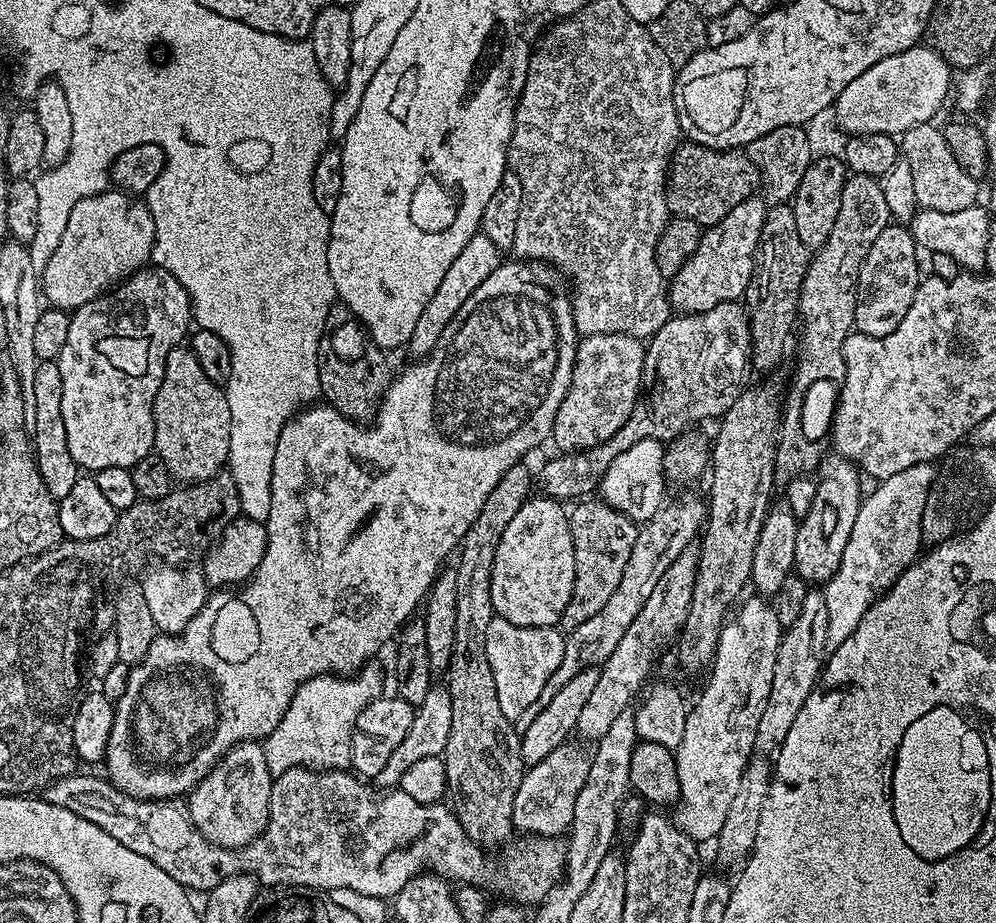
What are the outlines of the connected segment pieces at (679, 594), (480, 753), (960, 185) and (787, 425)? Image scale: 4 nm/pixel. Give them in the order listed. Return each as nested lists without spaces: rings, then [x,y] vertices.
[[[685,552],[670,564],[669,570],[666,570],[661,578],[658,578],[653,593],[638,612],[638,617],[631,622],[626,634],[622,634],[622,639],[614,648],[610,658],[601,665],[598,683],[586,700],[586,705],[582,706],[576,722],[578,736],[592,740],[591,742],[599,740],[609,730],[611,723],[631,707],[635,701],[634,694],[650,672],[652,654],[663,642],[670,639],[673,641],[679,635],[680,627],[686,620],[690,598],[693,597],[698,560],[697,553]]]
[[[525,459],[510,466],[510,470],[498,478],[498,486],[490,490],[486,502],[482,502],[482,510],[478,510],[478,518],[474,518],[470,530],[466,530],[458,549],[460,561],[454,565],[458,618],[454,622],[454,654],[446,673],[454,722],[450,722],[450,742],[446,742],[443,760],[447,787],[457,792],[454,803],[456,816],[469,838],[485,849],[495,844],[503,845],[509,839],[508,831],[514,828],[514,798],[526,771],[520,753],[520,732],[515,723],[502,714],[502,706],[498,706],[494,674],[486,654],[486,630],[490,630],[494,615],[494,554],[498,554],[498,542],[502,534],[506,534],[506,526],[514,522],[514,514],[518,514],[533,495],[532,488],[534,492],[534,468],[532,472]]]
[[[932,122],[919,124],[902,136],[902,159],[910,162],[917,205],[936,211],[966,210],[977,203],[977,177],[966,174],[966,170],[954,162],[954,154],[950,154],[950,146],[946,146],[943,131],[934,125]]]
[[[849,175],[848,181],[844,183],[842,190],[842,206],[838,208],[838,218],[834,222],[834,230],[830,230],[830,238],[821,248],[815,249],[814,255],[808,261],[806,278],[800,287],[800,307],[798,309],[798,320],[802,325],[804,323],[804,333],[800,336],[800,358],[794,368],[792,384],[785,393],[782,402],[781,425],[778,434],[778,440],[788,440],[788,432],[792,436],[800,436],[804,444],[812,442],[812,452],[822,452],[822,446],[819,441],[806,438],[802,432],[802,402],[810,387],[819,379],[831,380],[833,383],[841,383],[845,378],[845,358],[844,358],[844,340],[850,335],[854,328],[856,319],[856,297],[850,294],[850,284],[843,280],[844,276],[844,259],[848,256],[848,251],[855,246],[859,240],[871,242],[882,234],[882,230],[887,228],[892,215],[890,206],[886,206],[886,194],[884,193],[883,183],[874,176],[857,176]]]

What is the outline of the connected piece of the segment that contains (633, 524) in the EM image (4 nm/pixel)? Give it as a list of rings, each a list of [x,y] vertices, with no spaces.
[[[584,498],[576,506],[568,517],[574,546],[574,586],[570,602],[566,602],[566,610],[560,615],[559,627],[565,633],[582,626],[582,622],[594,618],[594,614],[606,606],[618,582],[622,582],[622,574],[626,571],[626,562],[630,562],[630,550],[634,550],[638,531],[637,521],[614,510],[603,499]]]

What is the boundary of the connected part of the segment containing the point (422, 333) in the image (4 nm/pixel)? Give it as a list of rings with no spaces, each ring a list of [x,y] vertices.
[[[482,234],[472,236],[470,242],[466,242],[466,246],[462,246],[462,254],[458,254],[458,258],[454,258],[450,270],[446,272],[446,278],[442,280],[438,290],[426,304],[422,318],[418,318],[418,326],[414,328],[410,348],[420,352],[419,354],[432,352],[434,346],[440,343],[442,334],[448,325],[455,319],[462,302],[466,302],[466,298],[470,298],[470,294],[474,294],[474,290],[478,290],[478,286],[482,286],[482,282],[486,282],[486,278],[490,278],[490,274],[494,274],[494,270],[500,267],[501,263],[502,253],[494,246],[494,242],[490,242],[490,238],[486,238]]]

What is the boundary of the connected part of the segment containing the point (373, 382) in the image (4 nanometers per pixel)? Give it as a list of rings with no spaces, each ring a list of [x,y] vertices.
[[[336,328],[327,333],[320,354],[320,396],[331,407],[353,422],[364,420],[377,411],[382,397],[390,383],[378,369],[372,368],[368,356],[364,353],[365,337],[352,328]]]

